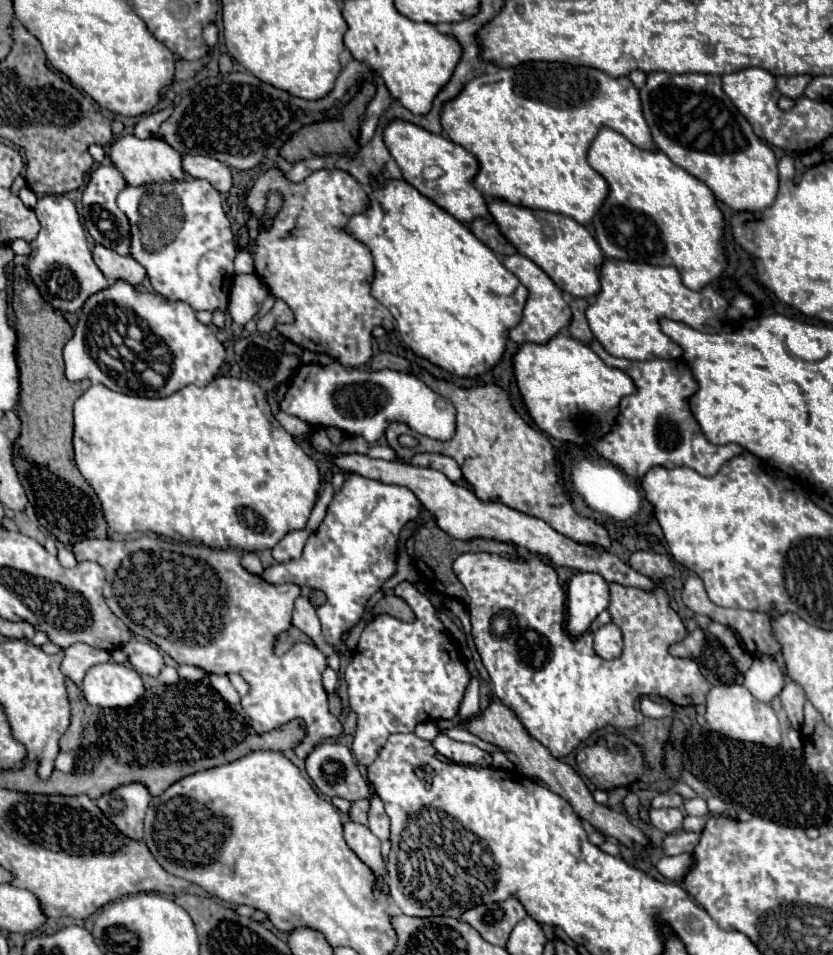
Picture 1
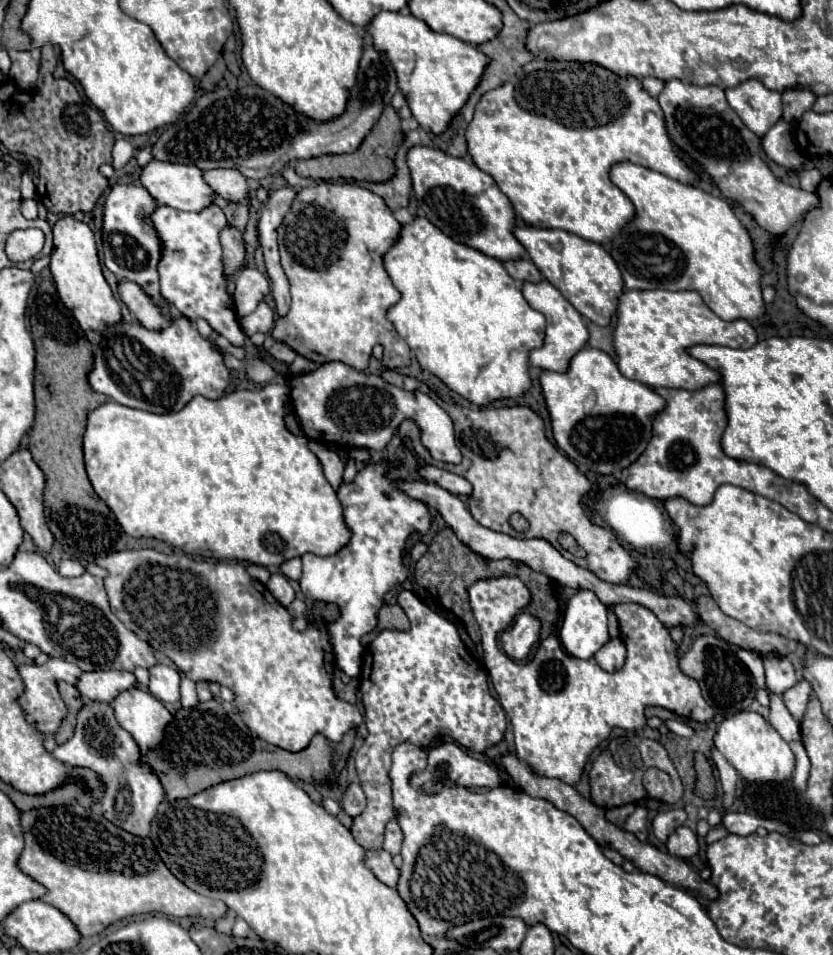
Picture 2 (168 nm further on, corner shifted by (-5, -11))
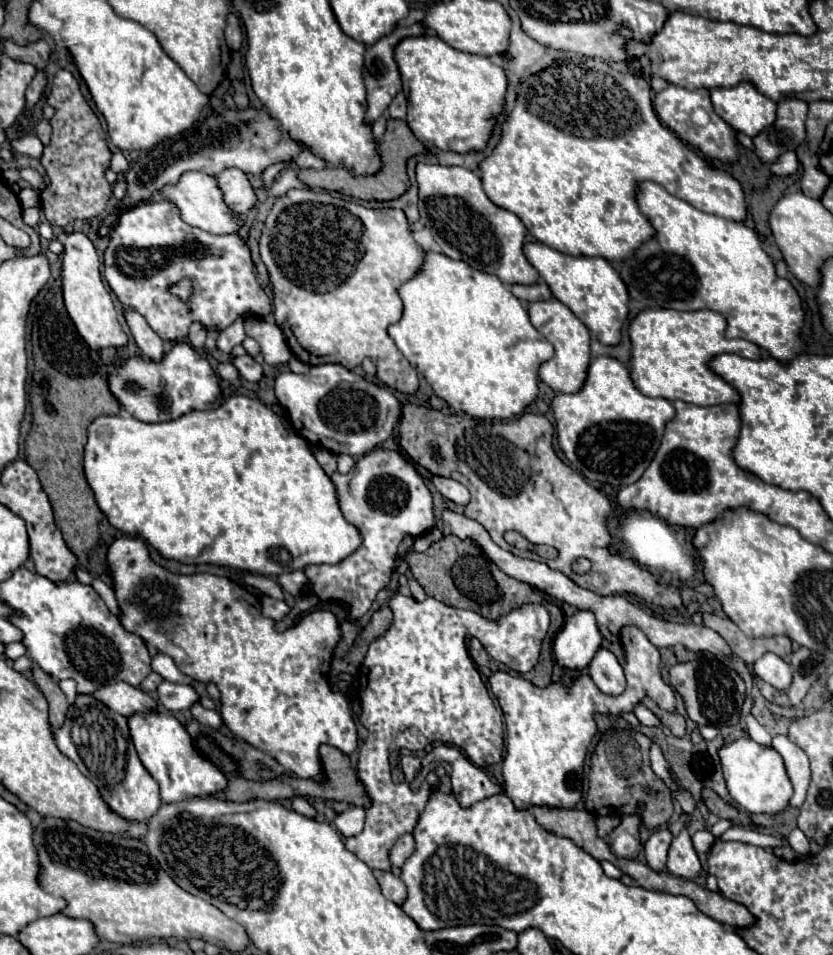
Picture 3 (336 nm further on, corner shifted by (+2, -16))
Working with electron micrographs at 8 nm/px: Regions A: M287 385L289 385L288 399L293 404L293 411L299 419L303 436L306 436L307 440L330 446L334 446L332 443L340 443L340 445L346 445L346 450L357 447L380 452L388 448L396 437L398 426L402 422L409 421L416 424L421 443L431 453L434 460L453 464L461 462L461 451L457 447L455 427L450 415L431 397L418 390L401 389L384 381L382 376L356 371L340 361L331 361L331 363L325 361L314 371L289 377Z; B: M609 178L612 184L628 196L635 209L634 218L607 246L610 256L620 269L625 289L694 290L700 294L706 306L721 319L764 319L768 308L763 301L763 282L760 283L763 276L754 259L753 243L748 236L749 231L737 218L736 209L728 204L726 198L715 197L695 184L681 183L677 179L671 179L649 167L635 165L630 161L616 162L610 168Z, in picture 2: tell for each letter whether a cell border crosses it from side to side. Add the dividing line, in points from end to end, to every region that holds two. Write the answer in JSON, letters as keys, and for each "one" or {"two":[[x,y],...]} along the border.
{"A":"one","B":"one"}

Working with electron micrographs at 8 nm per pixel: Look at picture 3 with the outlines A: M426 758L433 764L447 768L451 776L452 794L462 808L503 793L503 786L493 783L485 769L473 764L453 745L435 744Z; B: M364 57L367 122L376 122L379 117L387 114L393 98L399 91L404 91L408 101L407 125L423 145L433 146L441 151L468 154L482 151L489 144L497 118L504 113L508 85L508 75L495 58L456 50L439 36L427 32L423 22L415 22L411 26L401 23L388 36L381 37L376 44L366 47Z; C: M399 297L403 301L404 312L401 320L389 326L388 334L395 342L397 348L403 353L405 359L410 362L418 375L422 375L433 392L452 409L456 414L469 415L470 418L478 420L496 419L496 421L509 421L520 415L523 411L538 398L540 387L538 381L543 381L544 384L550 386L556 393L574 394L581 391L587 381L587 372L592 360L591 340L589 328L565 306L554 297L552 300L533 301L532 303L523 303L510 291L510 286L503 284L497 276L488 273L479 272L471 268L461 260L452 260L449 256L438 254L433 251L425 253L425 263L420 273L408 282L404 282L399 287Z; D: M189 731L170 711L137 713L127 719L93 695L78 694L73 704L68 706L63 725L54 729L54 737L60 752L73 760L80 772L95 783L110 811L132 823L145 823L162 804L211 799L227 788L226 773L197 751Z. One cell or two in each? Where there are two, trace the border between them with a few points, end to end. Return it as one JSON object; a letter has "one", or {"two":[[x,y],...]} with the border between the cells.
{"A":"one","B":{"two":[[427,32],[423,35],[405,37],[394,48],[394,60],[400,74],[402,90]]},"C":{"two":[[527,304],[530,322],[553,347],[552,356],[539,367],[537,372],[540,380]]},"D":{"two":[[128,719],[128,730],[138,759],[156,781],[162,803]]}}

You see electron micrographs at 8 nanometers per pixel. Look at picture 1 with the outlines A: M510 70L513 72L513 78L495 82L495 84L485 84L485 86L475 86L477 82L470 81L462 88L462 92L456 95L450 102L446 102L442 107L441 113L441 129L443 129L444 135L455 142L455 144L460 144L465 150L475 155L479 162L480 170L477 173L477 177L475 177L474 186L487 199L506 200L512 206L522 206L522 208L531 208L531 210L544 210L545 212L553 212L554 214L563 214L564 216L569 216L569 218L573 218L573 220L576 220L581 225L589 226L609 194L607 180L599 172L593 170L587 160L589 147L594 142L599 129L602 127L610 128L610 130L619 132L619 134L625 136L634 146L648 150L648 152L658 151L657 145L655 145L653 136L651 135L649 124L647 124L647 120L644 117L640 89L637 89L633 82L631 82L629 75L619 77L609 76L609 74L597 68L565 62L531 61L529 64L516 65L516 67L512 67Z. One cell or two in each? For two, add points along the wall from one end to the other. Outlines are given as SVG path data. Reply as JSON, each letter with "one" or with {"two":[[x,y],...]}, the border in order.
{"A":"one"}

